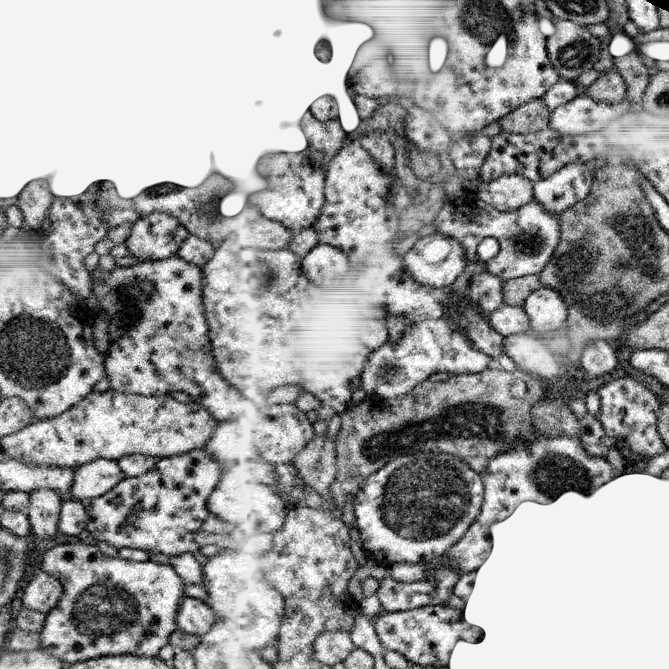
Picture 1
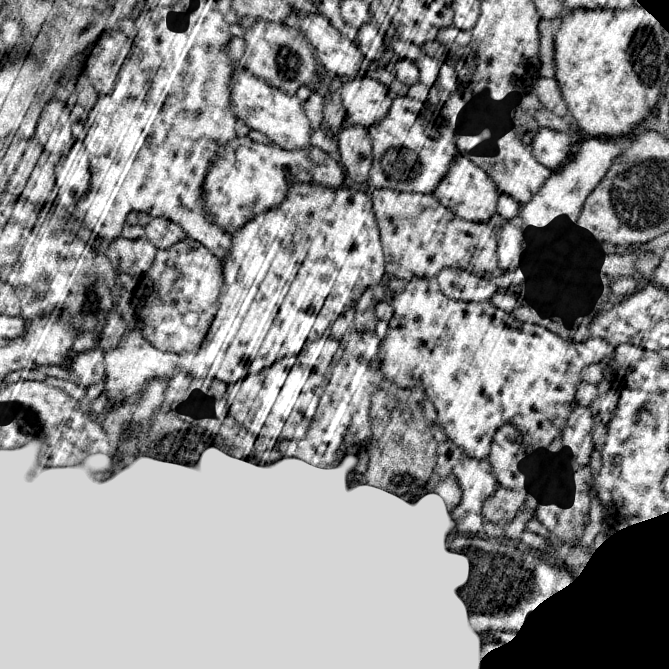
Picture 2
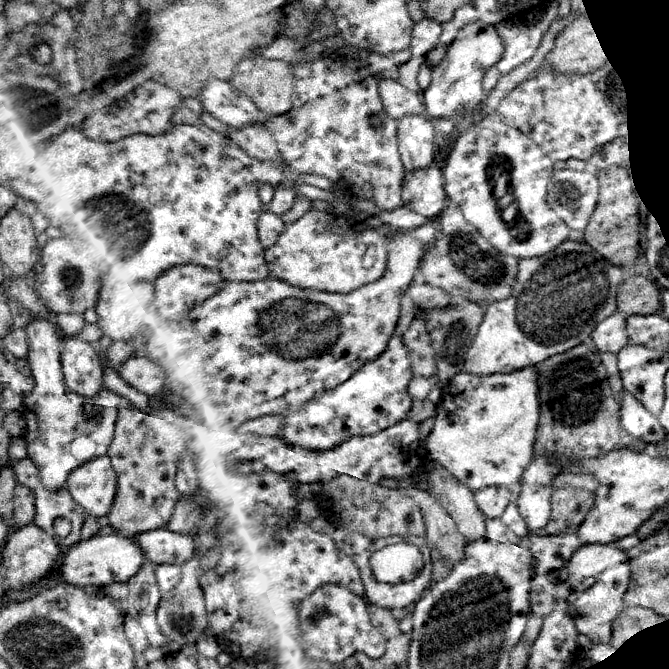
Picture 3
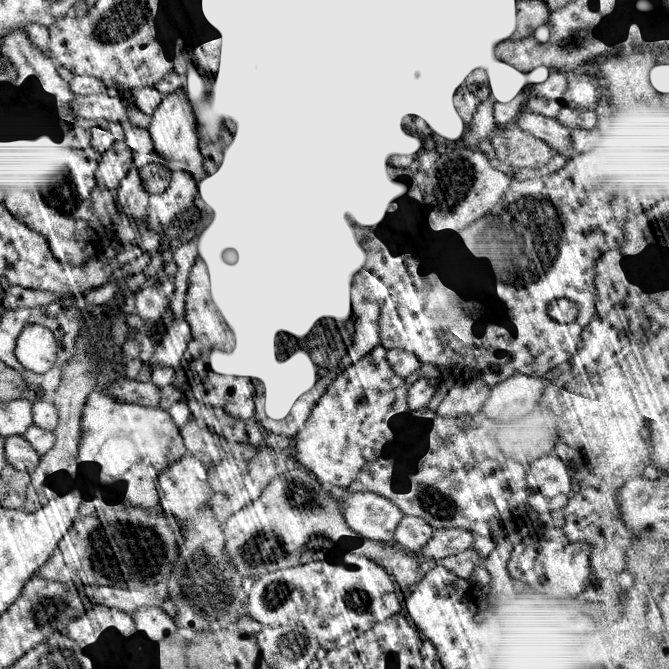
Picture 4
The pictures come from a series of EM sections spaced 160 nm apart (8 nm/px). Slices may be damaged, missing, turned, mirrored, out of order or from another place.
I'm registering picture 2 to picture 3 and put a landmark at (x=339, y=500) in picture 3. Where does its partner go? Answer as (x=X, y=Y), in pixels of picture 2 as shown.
(x=395, y=416)

